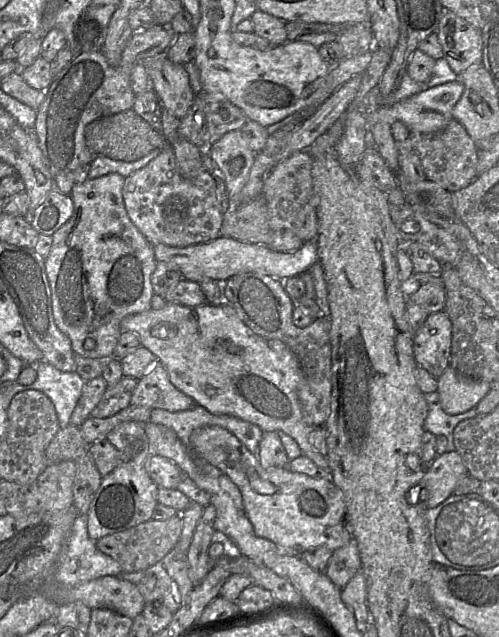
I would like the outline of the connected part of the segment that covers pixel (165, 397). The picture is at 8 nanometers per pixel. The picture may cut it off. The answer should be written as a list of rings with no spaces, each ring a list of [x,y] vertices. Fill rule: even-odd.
[[[160,362],[137,380],[130,399],[131,406],[146,407],[151,410],[163,409],[170,412],[188,410],[195,404],[192,398],[171,383],[165,367]]]

